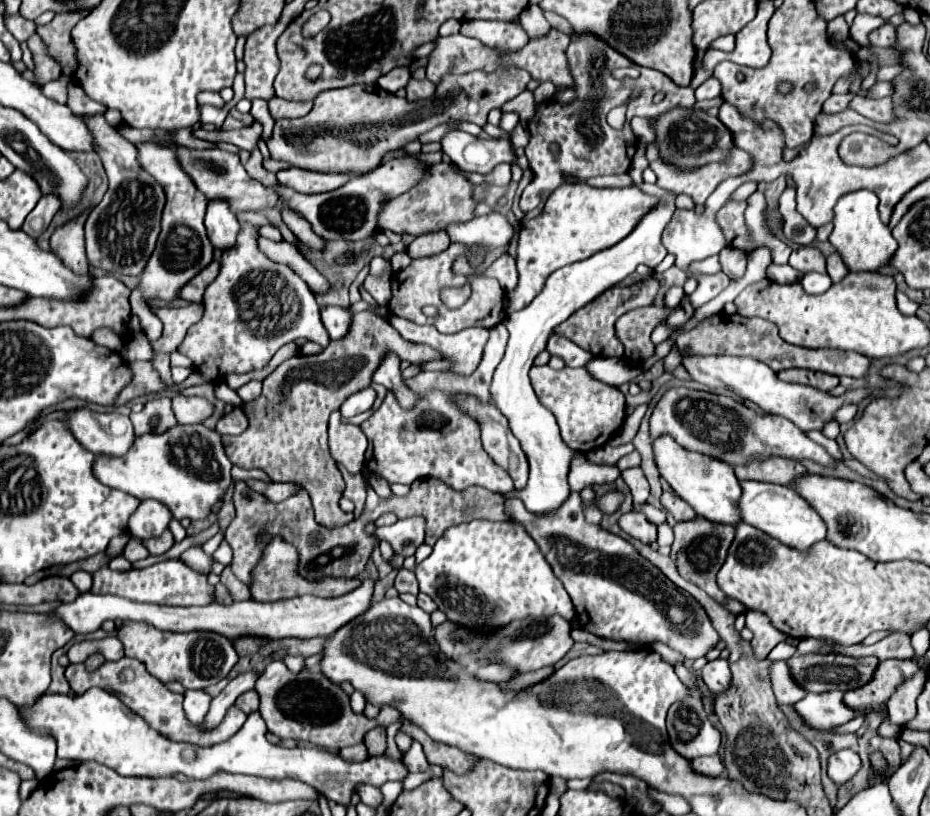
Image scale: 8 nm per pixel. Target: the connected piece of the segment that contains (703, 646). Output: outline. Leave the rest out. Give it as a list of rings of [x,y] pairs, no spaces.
[[[572,493],[554,515],[534,515],[524,509],[520,499],[508,497],[506,513],[514,521],[522,523],[532,535],[532,539],[538,543],[542,555],[552,565],[556,577],[566,587],[582,629],[602,639],[626,639],[626,641],[644,641],[644,643],[662,641],[688,659],[698,659],[706,655],[718,643],[718,633],[714,631],[706,611],[690,593],[684,593],[682,589],[674,587],[674,583],[648,559],[642,559],[642,555],[638,555],[638,551],[626,539],[610,531],[604,531],[600,525],[592,525],[584,519],[580,493]]]

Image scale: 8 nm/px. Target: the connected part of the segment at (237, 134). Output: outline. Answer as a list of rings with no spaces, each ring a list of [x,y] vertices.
[[[254,121],[250,127],[244,129],[236,129],[236,131],[206,131],[200,129],[200,137],[208,139],[208,141],[226,141],[232,143],[240,149],[246,149],[248,153],[252,153],[254,149],[258,149],[258,139],[262,133],[262,125],[258,121]]]

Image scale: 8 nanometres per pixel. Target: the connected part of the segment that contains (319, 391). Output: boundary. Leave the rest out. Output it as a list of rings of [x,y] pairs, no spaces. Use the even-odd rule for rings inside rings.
[[[356,313],[350,333],[344,339],[330,341],[320,355],[296,355],[284,361],[266,377],[262,395],[242,403],[250,425],[238,437],[222,437],[228,459],[244,469],[262,469],[272,481],[296,481],[302,485],[314,497],[314,513],[320,525],[336,527],[350,523],[354,515],[338,507],[344,479],[328,449],[328,417],[350,395],[370,385],[372,373],[386,351],[394,351],[410,363],[436,359],[436,351],[404,341],[378,313]]]

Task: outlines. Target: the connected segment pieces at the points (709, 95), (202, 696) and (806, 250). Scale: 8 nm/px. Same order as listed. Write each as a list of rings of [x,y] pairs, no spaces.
[[[706,79],[698,89],[696,89],[696,99],[698,101],[704,101],[704,99],[714,99],[714,97],[720,97],[722,95],[722,85],[716,81],[716,79]]]
[[[186,691],[184,693],[184,713],[188,717],[190,723],[202,723],[202,719],[206,717],[206,711],[212,703],[212,695],[208,695],[206,691]]]
[[[794,245],[790,261],[788,261],[794,269],[800,269],[804,273],[816,271],[816,273],[826,273],[825,256],[810,245]]]

